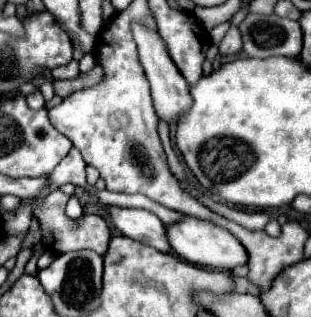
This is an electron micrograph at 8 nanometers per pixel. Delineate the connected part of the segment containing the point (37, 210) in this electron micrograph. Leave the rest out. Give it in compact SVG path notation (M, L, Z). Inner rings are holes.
M53 190L49 196L45 196L39 204L33 206L33 216L39 220L41 226L41 236L45 246L49 246L47 250L53 250L55 254L63 254L69 250L95 250L97 254L105 254L107 252L107 244L111 240L111 230L104 218L95 214L83 214L77 220L71 220L65 214L65 204L67 204L69 196L63 194L61 190Z

